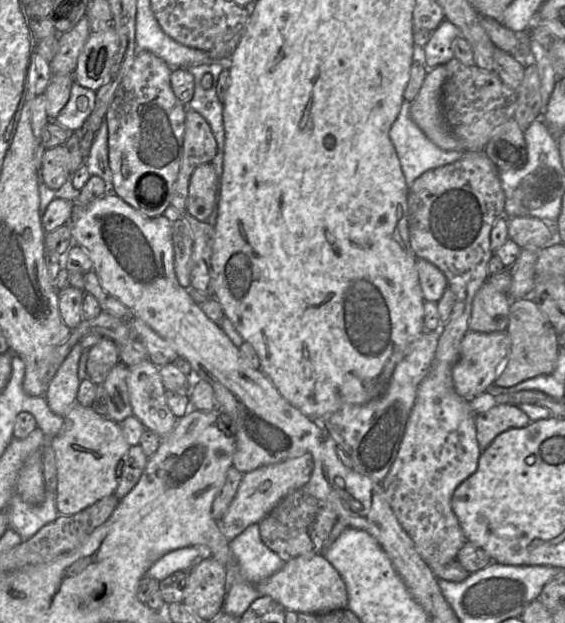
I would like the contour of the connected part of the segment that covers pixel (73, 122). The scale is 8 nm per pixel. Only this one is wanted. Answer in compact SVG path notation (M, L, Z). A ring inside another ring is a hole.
M73 81L69 100L54 121L70 133L79 130L94 109L95 98L95 91L84 88L77 82ZM79 96L87 97L87 106L77 107L77 98Z

